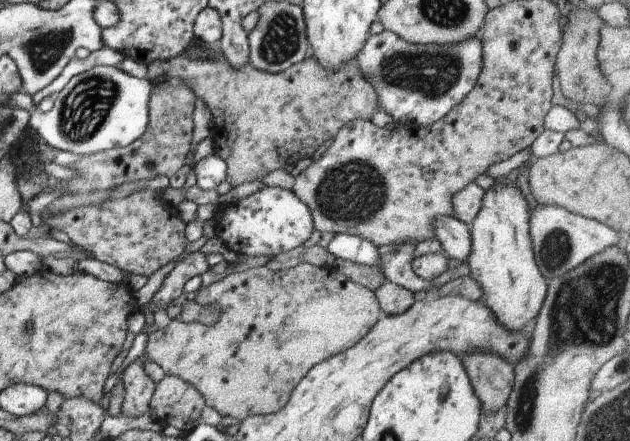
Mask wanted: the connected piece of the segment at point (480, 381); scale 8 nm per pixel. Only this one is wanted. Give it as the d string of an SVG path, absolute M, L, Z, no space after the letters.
M473 352L463 356L463 366L475 396L479 398L483 414L495 412L506 404L513 384L513 370L507 362L493 356L491 352Z

